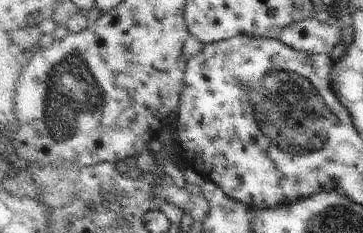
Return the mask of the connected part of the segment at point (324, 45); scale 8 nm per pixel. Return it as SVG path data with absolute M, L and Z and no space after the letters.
M331 17L328 21L312 18L287 27L280 39L297 50L330 55L342 39L342 27Z

